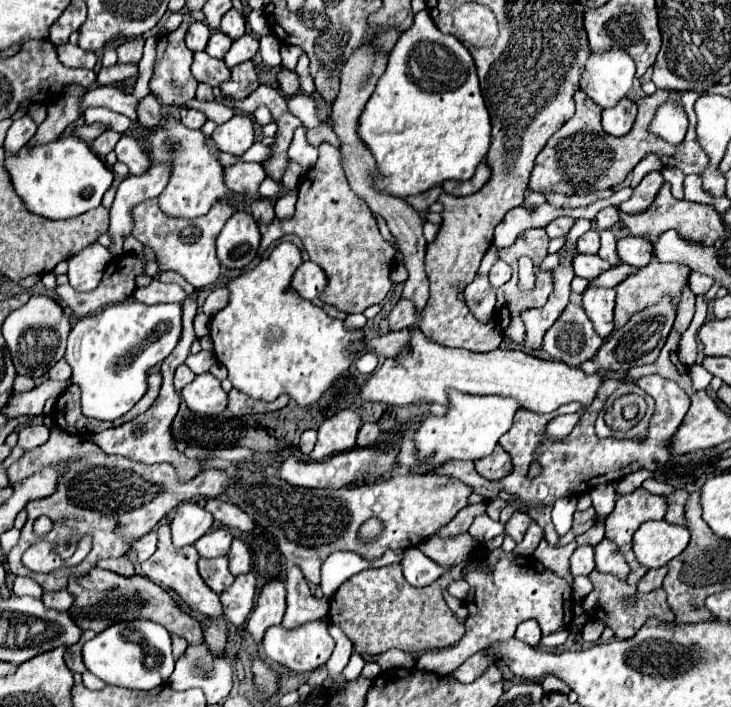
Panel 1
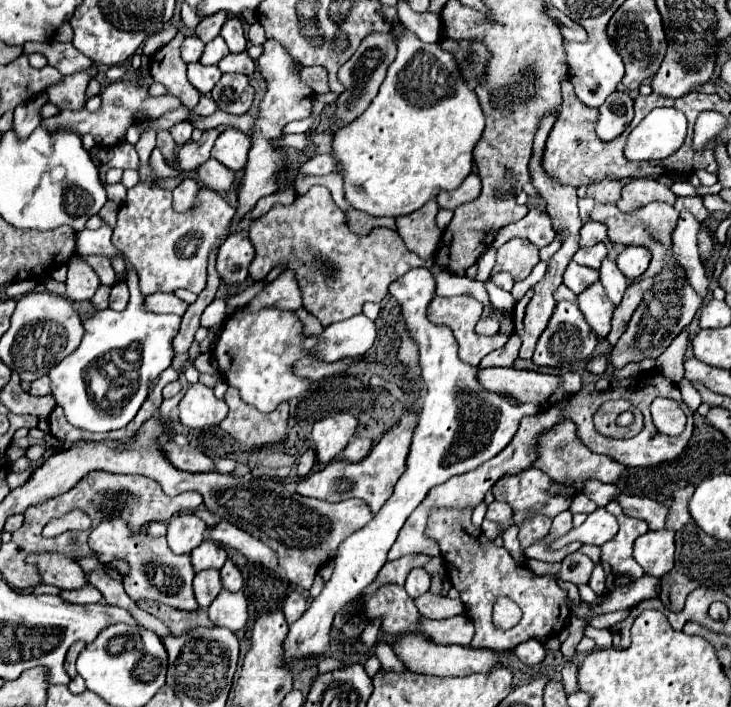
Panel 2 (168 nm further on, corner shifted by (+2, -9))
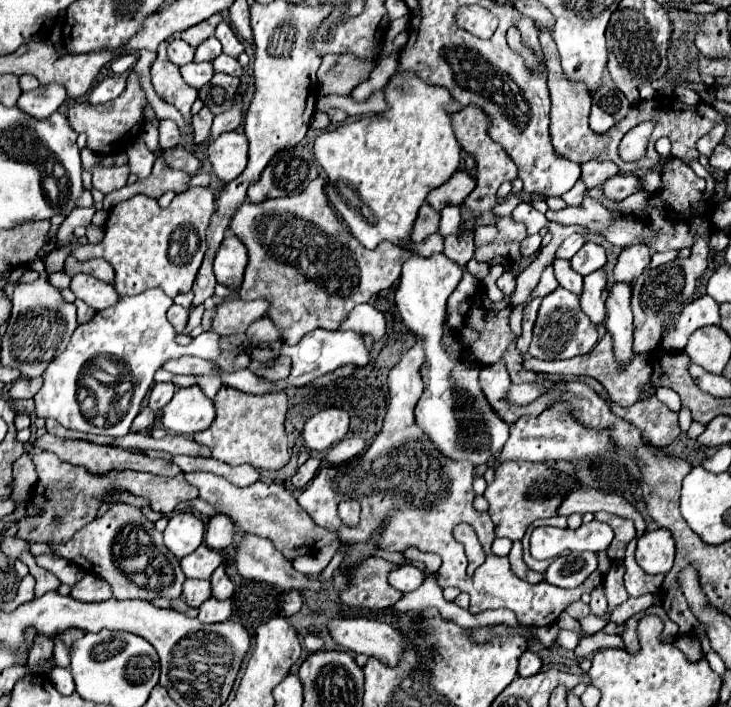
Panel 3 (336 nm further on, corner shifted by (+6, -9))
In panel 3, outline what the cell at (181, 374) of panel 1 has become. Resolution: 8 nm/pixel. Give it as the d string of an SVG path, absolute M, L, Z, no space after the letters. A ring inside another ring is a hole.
M155 383L151 393L149 393L149 407L153 411L161 411L165 407L167 401L171 401L175 393L175 385L173 383Z

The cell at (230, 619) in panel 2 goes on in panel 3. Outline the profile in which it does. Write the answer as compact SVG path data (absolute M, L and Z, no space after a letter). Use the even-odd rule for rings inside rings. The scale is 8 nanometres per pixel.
M215 597L207 599L201 607L199 607L199 621L201 623L221 623L221 621L227 621L229 615L233 611L233 605L229 599L225 601L219 601Z

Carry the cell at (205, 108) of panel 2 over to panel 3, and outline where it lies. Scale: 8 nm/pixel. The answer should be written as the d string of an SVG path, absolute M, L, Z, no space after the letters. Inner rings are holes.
M201 109L197 115L193 115L193 139L197 145L205 143L211 137L211 123L213 123L213 113L209 109Z

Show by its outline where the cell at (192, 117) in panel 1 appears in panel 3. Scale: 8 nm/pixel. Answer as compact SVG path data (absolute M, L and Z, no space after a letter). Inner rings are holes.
M169 119L161 121L159 123L159 145L163 149L171 149L177 145L177 141L179 141L179 127L175 125L175 121L169 121Z

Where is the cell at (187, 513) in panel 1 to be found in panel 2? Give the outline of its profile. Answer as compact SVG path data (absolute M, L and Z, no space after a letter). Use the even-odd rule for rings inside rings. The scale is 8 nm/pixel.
M181 513L175 515L167 527L167 541L169 549L177 555L191 553L201 541L205 539L205 521L201 521L193 513Z

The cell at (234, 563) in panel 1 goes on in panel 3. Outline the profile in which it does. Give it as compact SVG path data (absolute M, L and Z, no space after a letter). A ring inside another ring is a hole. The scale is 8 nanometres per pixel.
M223 565L211 575L211 589L213 589L213 597L215 599L229 599L233 595L233 583L225 575Z

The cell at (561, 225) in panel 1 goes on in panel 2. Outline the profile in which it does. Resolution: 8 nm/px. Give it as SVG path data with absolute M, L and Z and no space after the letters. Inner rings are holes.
M531 209L523 219L515 221L515 223L503 227L503 229L499 229L491 247L501 247L505 241L509 241L513 237L527 239L537 249L541 249L541 247L549 245L555 239L555 231L553 231L549 215L545 211Z

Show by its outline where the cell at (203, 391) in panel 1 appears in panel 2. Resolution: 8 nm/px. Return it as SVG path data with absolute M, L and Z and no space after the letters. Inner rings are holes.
M193 383L187 387L183 399L179 401L179 419L191 429L211 427L223 421L227 415L225 401L217 399L211 387L203 383Z

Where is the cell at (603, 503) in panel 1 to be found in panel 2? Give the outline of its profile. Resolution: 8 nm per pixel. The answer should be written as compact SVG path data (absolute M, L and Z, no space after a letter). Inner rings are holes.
M599 507L593 513L589 513L589 517L585 519L585 523L581 527L575 527L571 533L567 533L559 541L555 541L551 547L563 547L571 541L603 545L605 541L609 541L617 535L617 529L619 529L617 519L605 507Z

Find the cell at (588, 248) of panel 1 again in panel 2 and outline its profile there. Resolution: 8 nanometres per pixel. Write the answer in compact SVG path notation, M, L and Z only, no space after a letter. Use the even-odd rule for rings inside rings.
M597 243L593 247L581 247L575 253L573 261L579 265L585 265L585 267L591 267L591 269L599 269L605 255L607 255L607 247L603 243Z

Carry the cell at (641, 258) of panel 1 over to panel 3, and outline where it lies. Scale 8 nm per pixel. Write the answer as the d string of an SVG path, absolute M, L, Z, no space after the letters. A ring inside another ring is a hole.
M637 243L637 245L625 247L615 265L615 281L621 281L621 283L635 281L645 271L649 261L651 261L651 255L647 245Z

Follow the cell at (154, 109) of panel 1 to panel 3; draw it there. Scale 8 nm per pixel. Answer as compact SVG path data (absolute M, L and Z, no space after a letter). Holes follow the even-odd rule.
M157 159L153 165L153 171L147 179L141 179L133 185L125 185L123 189L117 189L103 199L103 209L111 209L113 205L133 197L133 195L147 195L147 197L161 197L165 191L173 191L175 195L185 193L189 189L191 175L185 171L175 171L165 165L165 161Z

